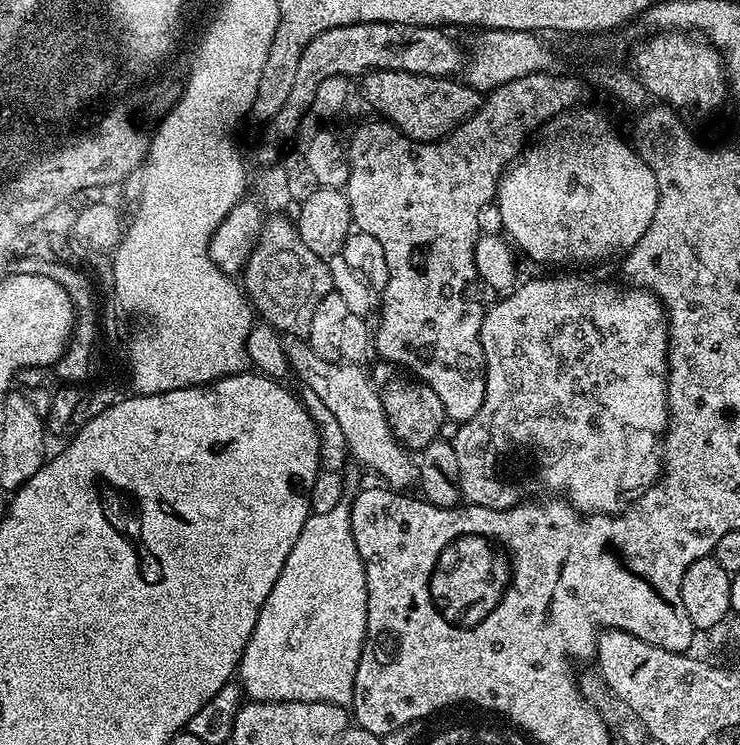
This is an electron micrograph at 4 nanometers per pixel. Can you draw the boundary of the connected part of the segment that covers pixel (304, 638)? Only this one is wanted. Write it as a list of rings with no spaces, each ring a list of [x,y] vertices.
[[[345,502],[331,508],[327,514],[312,512],[302,526],[302,534],[298,534],[298,542],[294,542],[294,550],[290,550],[290,558],[286,558],[286,566],[282,566],[282,574],[278,574],[278,582],[274,582],[274,590],[270,590],[270,598],[262,606],[258,614],[258,622],[252,631],[250,642],[240,659],[238,682],[247,699],[252,702],[326,702],[327,704],[351,705],[354,694],[354,682],[360,655],[364,649],[364,639],[368,636],[368,587],[366,586],[366,570],[362,558],[358,554],[358,546],[354,546],[352,533],[352,505]]]

